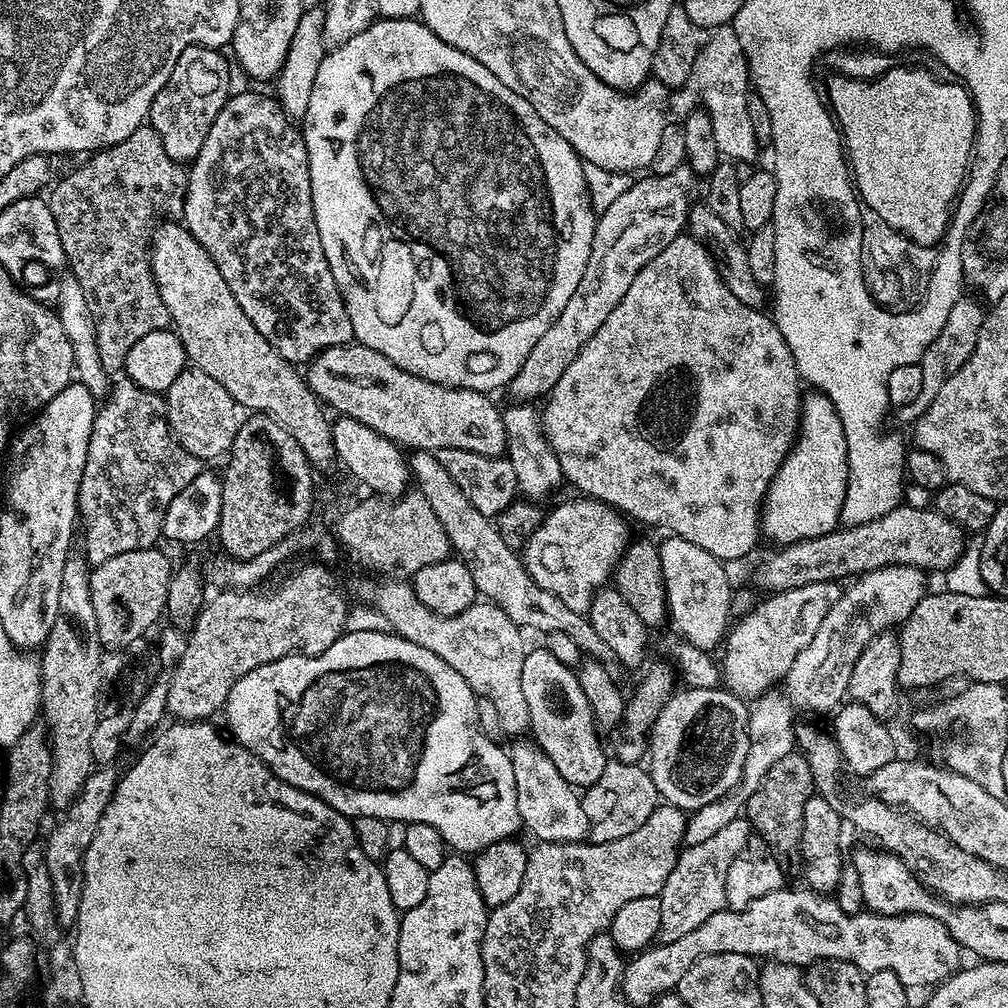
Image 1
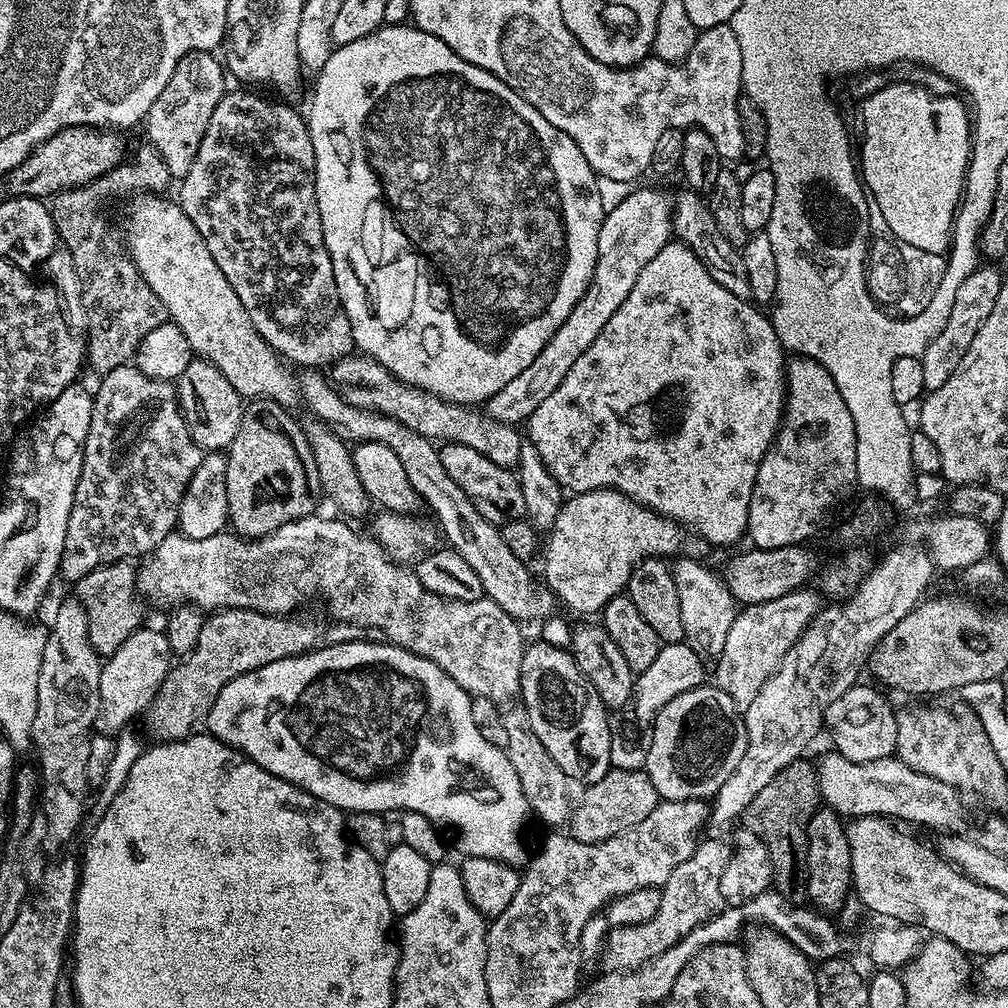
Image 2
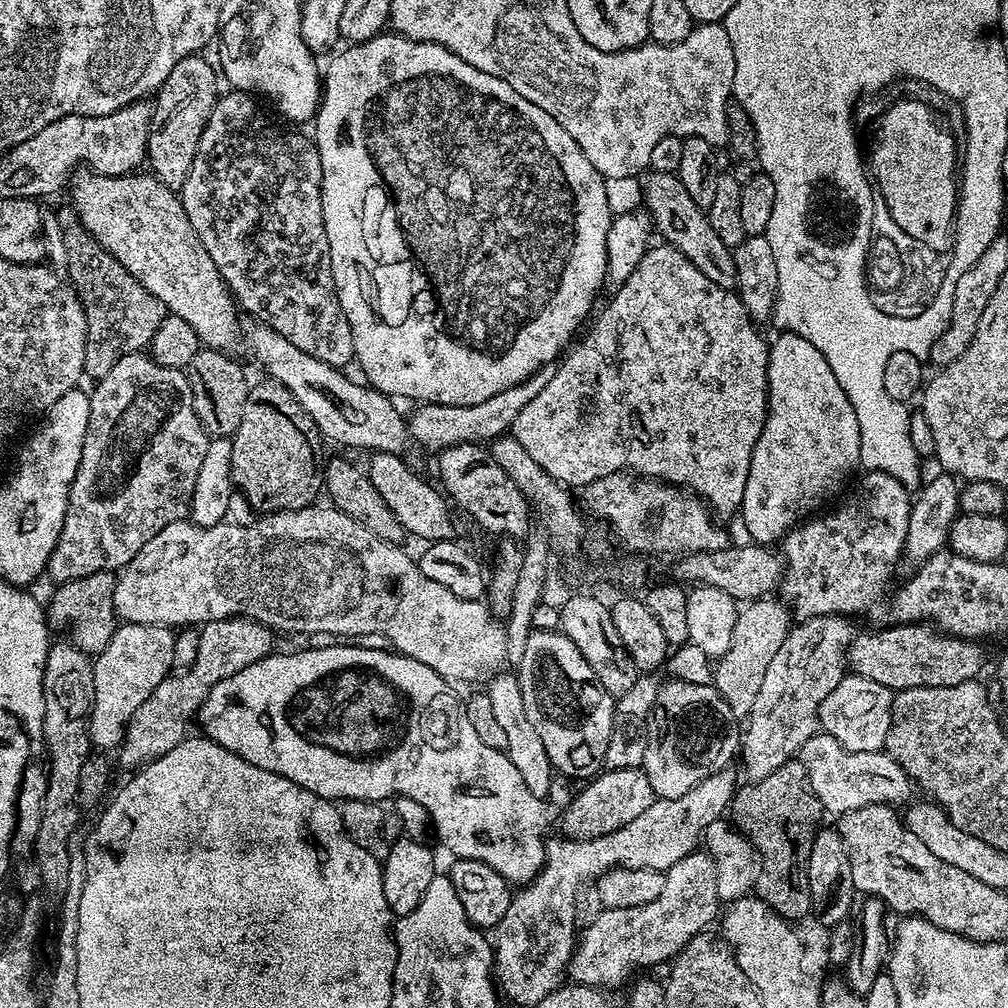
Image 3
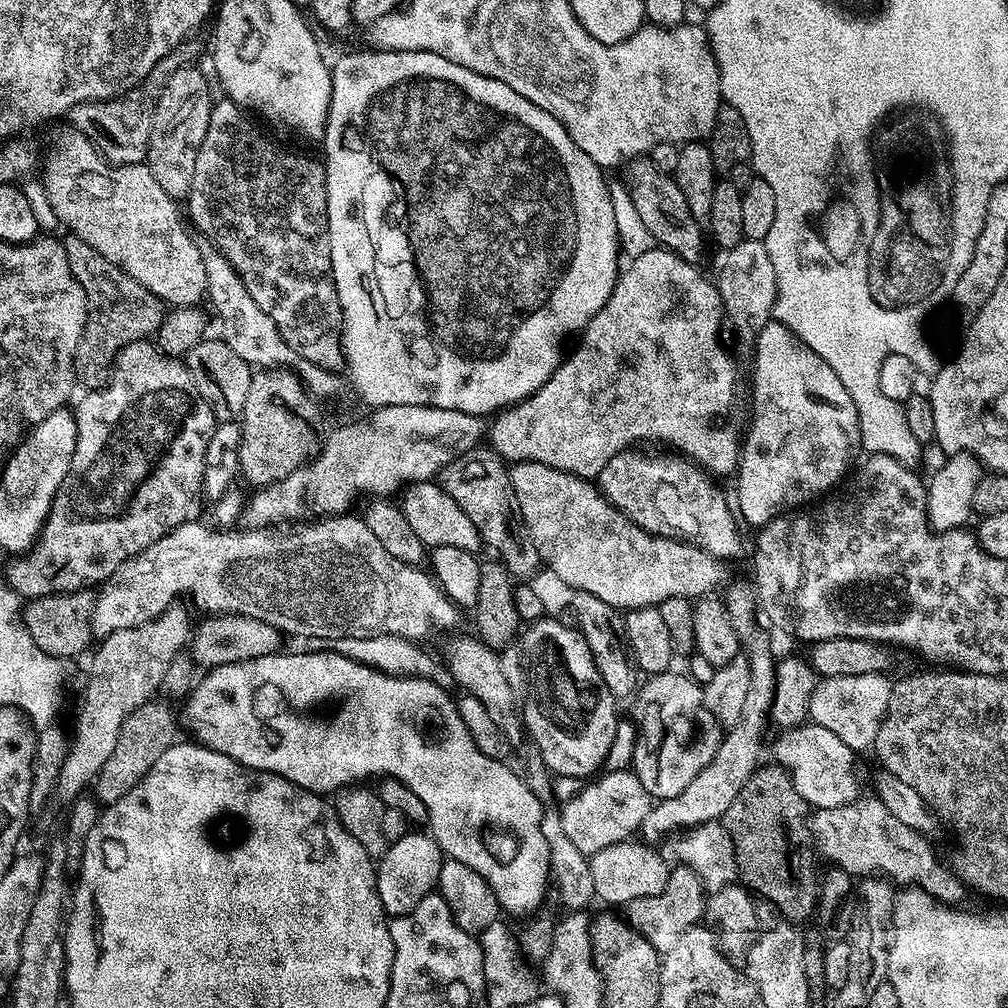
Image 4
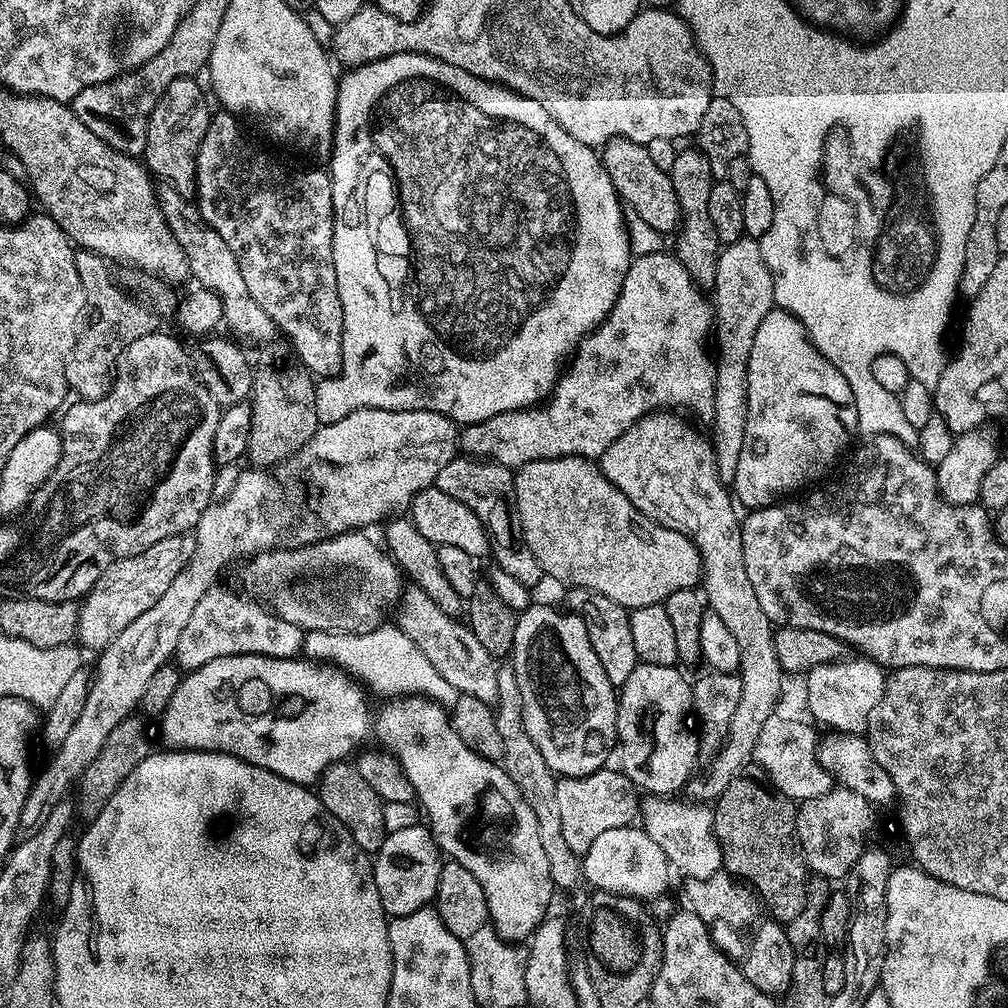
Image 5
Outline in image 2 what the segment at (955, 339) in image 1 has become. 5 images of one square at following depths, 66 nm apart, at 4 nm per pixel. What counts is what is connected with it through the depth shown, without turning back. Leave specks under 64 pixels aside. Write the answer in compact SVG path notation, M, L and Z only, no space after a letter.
M978 266L958 286L954 294L954 303L950 305L950 318L946 318L946 326L942 326L938 338L934 338L934 342L930 342L930 346L926 346L926 350L919 356L922 374L926 374L925 389L931 390L942 386L942 382L946 382L946 378L950 378L950 374L958 370L962 358L966 358L966 350L970 350L974 334L978 334L982 322L986 322L990 310L994 310L994 302L998 298L1002 283L1000 275L1002 272L999 267Z

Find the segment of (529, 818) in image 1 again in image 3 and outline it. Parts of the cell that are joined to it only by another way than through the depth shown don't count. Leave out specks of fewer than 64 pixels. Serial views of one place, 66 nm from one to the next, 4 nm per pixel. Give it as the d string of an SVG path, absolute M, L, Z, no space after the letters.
M508 670L495 673L487 681L486 691L490 703L494 705L494 718L501 724L502 731L506 734L508 760L518 769L518 774L522 774L522 782L526 782L526 790L530 790L530 794L544 798L552 788L554 769L546 754L546 746L542 746L533 724L526 718L526 702L522 702L519 679L508 672L512 673Z

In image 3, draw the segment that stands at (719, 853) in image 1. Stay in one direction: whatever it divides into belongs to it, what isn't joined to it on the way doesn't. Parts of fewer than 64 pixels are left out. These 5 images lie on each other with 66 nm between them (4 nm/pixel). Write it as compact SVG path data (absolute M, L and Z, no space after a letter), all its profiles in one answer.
M707 851L691 852L686 858L674 862L664 877L662 894L654 898L654 902L646 902L646 906L633 908L604 908L587 926L584 933L579 933L572 950L572 961L568 963L567 979L575 984L585 984L590 988L608 986L604 984L620 984L627 974L628 968L652 968L655 964L667 965L691 942L695 936L701 935L708 923L717 919L721 911L722 901L716 889L716 864Z

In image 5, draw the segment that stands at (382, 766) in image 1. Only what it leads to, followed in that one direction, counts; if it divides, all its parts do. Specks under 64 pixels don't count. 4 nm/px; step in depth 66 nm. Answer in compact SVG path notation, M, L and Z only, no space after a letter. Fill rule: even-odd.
M223 656L191 669L181 679L168 704L163 705L160 732L168 743L165 745L180 750L227 752L295 784L315 785L329 766L347 761L351 757L348 755L364 744L363 740L372 732L372 708L364 685L352 679L343 668L312 658L300 659ZM405 694L388 702L380 712L380 729L376 736L381 740L379 743L396 756L406 778L413 784L415 799L428 815L426 824L436 845L447 859L457 860L478 878L478 886L482 886L482 894L486 894L488 919L500 936L509 942L527 941L549 915L548 903L554 893L534 811L497 761L474 754L474 750L458 738L451 715L435 700L419 694Z

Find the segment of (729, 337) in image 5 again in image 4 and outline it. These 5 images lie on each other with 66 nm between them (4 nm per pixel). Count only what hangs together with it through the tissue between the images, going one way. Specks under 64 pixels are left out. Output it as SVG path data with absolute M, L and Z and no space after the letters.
M739 240L732 248L725 248L719 253L720 265L716 268L714 283L720 291L724 303L725 317L736 328L752 328L759 330L772 320L772 307L776 304L776 279L774 265L770 263L770 254L766 250L763 240Z

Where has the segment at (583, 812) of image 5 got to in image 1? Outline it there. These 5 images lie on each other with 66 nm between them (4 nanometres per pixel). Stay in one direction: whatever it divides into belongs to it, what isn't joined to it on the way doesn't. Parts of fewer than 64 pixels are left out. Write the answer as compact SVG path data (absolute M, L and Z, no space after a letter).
M615 758L605 763L598 782L583 789L582 799L586 810L588 836L591 843L614 842L618 838L626 838L626 834L634 834L650 814L661 803L660 791L654 786L651 771L640 764L627 764Z

